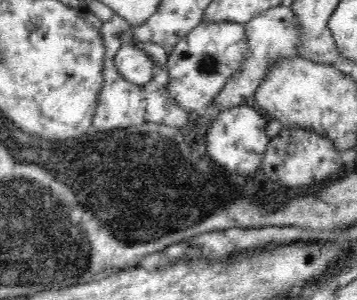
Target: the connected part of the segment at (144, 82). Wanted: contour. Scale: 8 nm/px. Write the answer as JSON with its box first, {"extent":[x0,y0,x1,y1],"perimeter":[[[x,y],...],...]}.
{"extent":[114,43,157,86],"perimeter":[[[135,43],[122,45],[115,55],[114,65],[126,81],[140,86],[150,86],[157,70],[153,61],[143,50],[138,50]]]}

